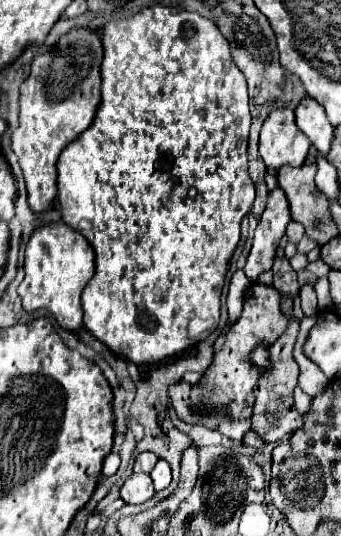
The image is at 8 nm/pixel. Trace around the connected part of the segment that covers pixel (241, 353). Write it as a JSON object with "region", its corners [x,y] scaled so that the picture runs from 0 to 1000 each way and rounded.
{"region":[[[742,528],[718,550],[713,584],[695,603],[683,603],[660,621],[660,640],[648,655],[630,659],[625,677],[595,700],[595,715],[554,718],[519,715],[496,722],[501,756],[525,782],[560,793],[601,793],[613,800],[636,800],[672,819],[707,823],[707,815],[736,800],[736,763],[748,752],[748,718],[771,700],[771,688],[736,677],[736,655],[760,644],[806,640],[836,618],[848,599],[818,576],[818,547],[801,535]]]}

